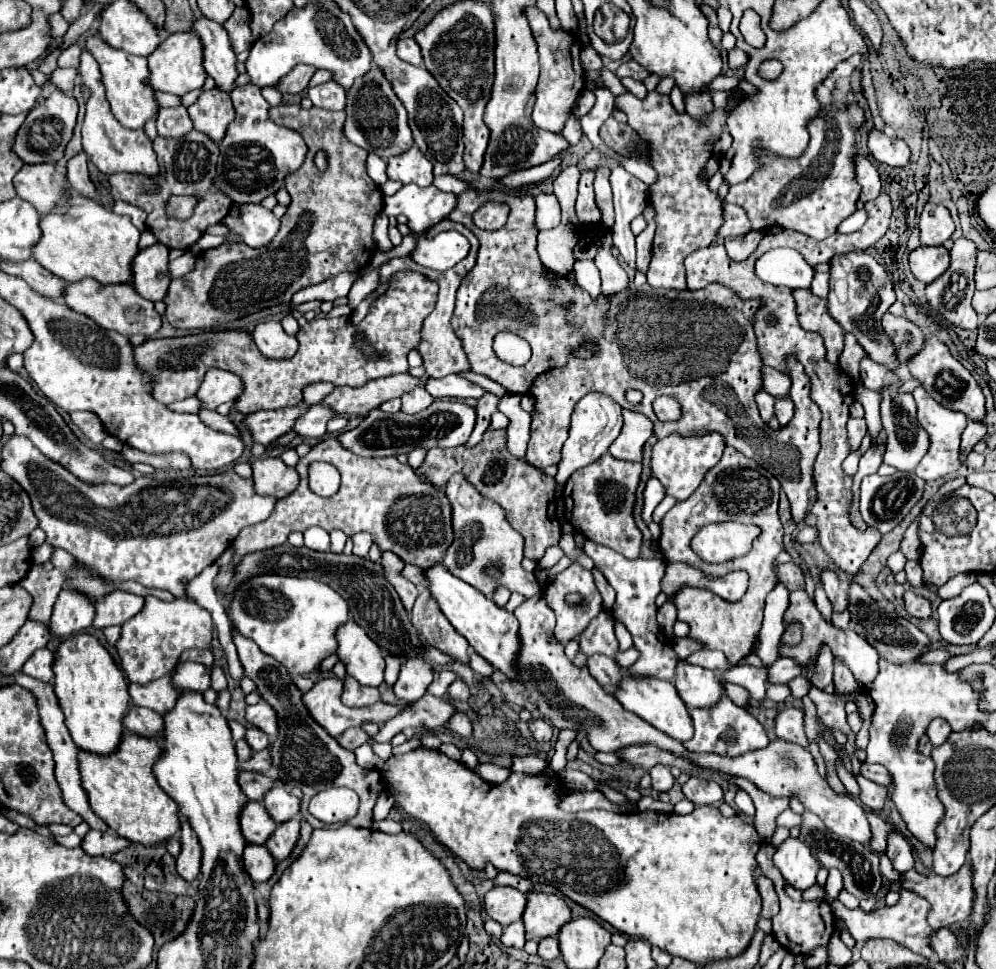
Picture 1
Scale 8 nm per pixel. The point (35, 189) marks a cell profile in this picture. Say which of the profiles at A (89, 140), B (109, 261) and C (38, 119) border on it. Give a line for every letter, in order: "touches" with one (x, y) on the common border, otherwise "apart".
A: apart
B: touches (56, 204)
C: touches (39, 163)

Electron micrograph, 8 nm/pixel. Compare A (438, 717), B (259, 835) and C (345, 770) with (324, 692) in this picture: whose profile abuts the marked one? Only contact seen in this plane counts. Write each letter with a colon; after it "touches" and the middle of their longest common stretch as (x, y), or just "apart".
A: touches (399, 713)
B: apart
C: touches (315, 719)

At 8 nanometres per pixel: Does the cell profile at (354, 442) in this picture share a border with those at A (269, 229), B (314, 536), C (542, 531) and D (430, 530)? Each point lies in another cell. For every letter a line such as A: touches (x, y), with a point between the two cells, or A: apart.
A: apart
B: apart
C: touches (445, 447)
D: touches (358, 454)

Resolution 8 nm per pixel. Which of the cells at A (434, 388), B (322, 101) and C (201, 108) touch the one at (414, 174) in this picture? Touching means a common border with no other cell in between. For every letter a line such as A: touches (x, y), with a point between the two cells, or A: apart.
A: apart
B: apart
C: apart

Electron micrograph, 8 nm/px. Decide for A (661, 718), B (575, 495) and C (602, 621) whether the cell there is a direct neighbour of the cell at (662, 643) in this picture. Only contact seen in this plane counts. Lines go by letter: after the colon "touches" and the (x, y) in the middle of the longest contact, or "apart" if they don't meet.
A: touches (647, 677)
B: touches (611, 548)
C: touches (612, 615)

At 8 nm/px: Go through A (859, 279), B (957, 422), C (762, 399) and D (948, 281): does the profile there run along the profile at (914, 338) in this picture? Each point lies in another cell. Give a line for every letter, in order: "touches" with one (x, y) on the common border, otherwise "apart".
A: touches (889, 338)
B: apart
C: apart
D: apart

